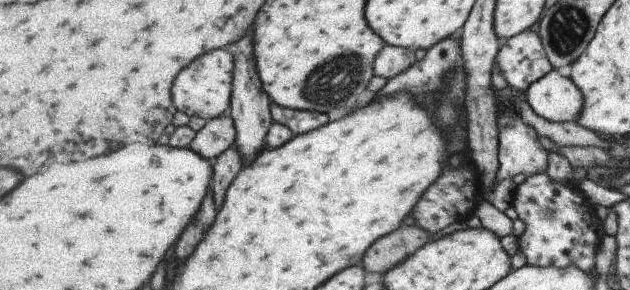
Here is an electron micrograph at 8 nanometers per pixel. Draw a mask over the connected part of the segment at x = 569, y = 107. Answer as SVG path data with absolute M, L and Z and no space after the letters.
M553 70L535 81L527 89L525 98L540 117L560 123L576 121L584 103L578 87Z

